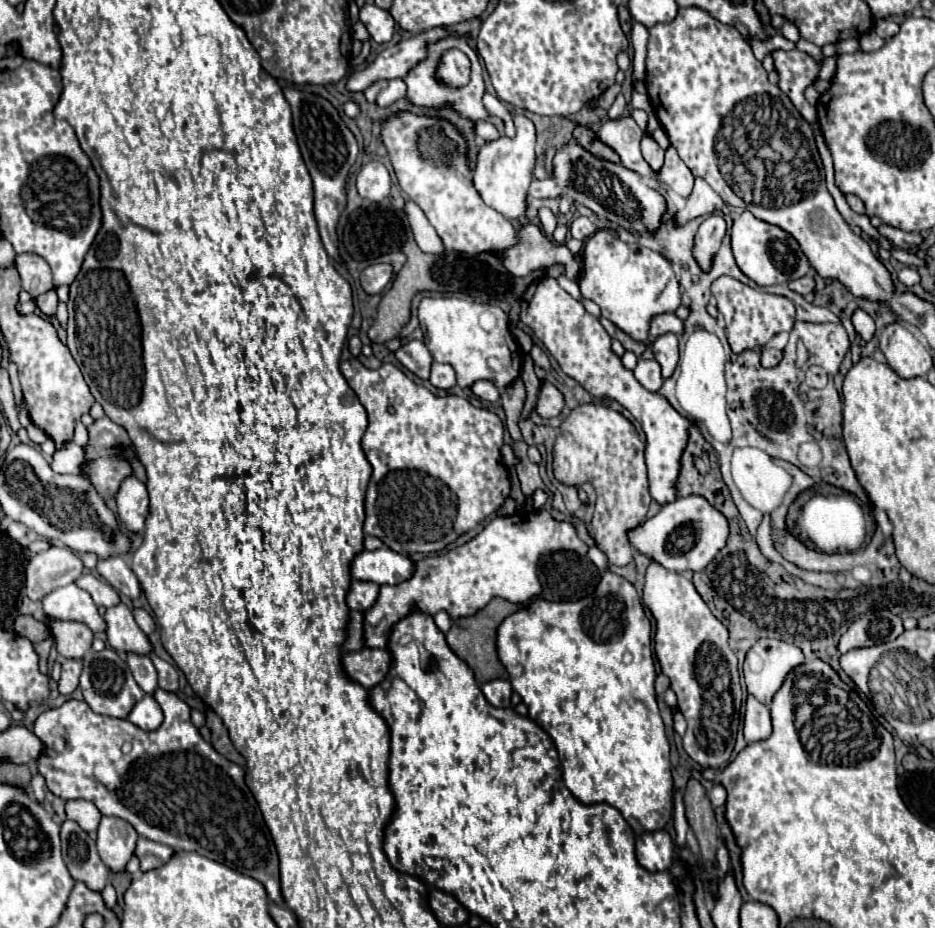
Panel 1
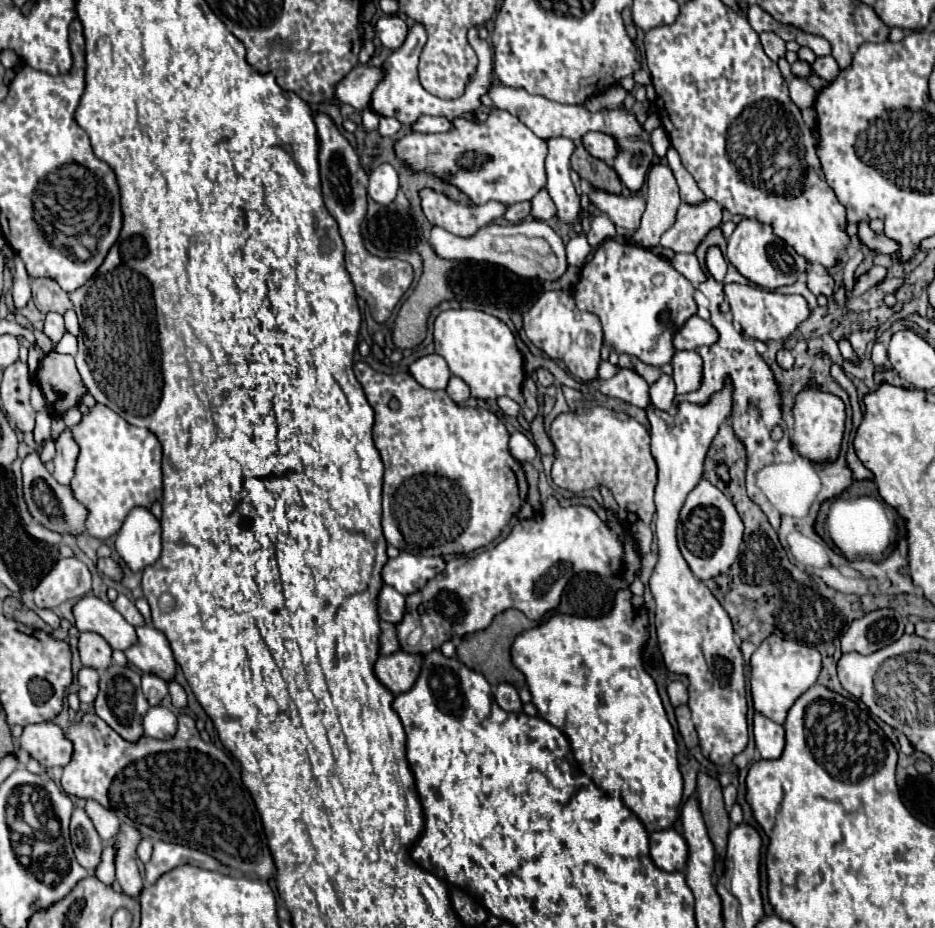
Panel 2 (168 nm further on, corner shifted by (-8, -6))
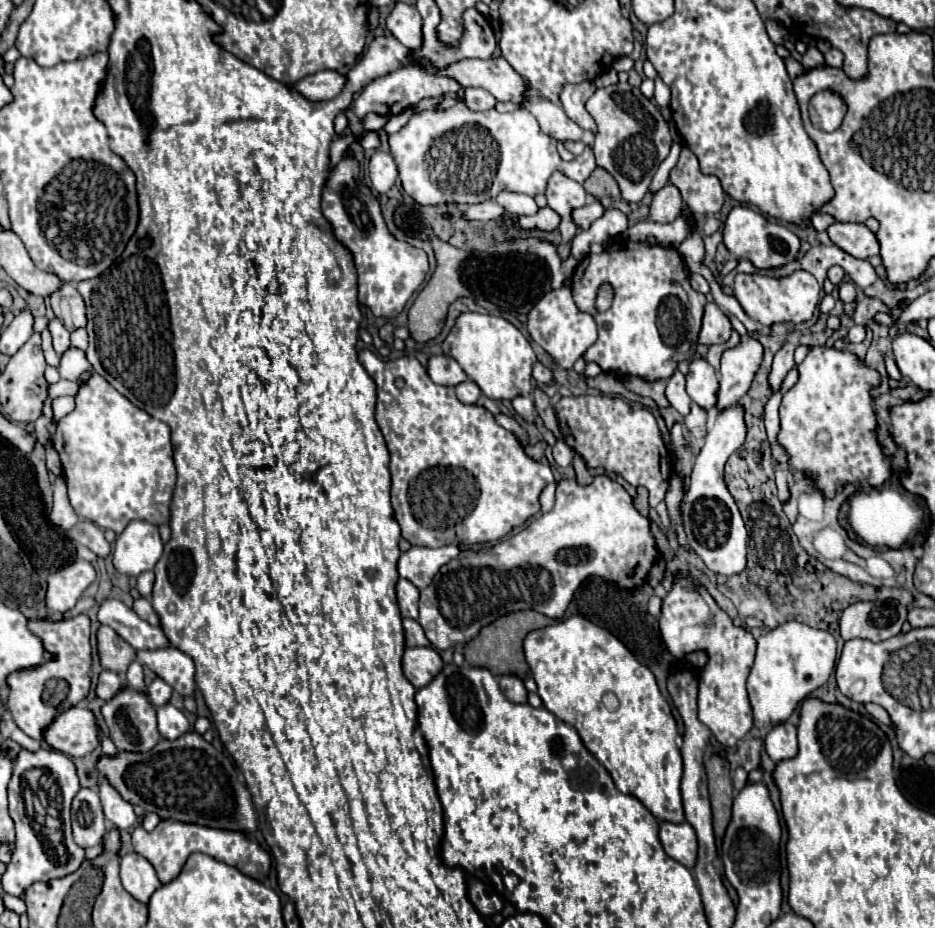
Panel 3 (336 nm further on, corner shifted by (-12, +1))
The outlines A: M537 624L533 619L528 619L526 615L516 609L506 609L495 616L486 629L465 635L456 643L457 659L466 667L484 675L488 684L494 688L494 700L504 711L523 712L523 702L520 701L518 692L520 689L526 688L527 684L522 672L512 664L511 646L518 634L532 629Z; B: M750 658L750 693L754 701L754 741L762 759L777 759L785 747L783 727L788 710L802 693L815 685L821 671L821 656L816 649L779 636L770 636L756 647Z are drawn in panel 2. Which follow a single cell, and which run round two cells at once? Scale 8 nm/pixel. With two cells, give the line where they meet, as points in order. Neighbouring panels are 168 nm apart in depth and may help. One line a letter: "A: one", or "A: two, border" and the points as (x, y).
A: two, border (494, 689), (501, 682), (509, 682), (518, 690)
B: two, border (756, 712), (761, 712), (782, 724)

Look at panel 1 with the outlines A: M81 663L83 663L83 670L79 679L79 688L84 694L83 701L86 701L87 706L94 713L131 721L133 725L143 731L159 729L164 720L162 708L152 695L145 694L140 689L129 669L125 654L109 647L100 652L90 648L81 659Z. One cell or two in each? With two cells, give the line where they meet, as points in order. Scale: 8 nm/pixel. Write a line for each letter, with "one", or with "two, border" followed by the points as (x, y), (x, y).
A: two, border (144, 693), (131, 709), (127, 719)

